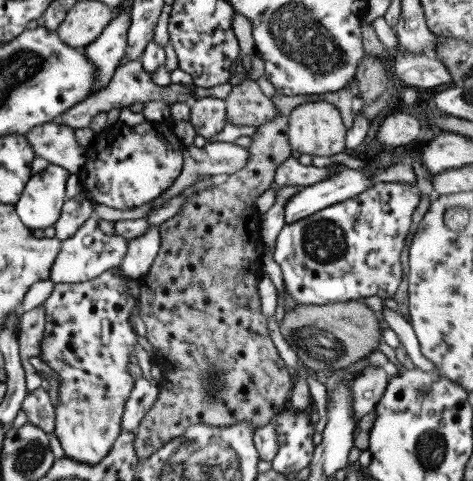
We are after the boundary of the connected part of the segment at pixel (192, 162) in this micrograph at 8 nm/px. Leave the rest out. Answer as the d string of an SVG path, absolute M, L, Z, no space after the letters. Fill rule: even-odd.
M214 141L199 148L195 145L185 146L183 168L174 184L162 195L150 203L150 212L166 204L167 200L178 196L186 188L190 188L202 176L215 174L232 175L246 165L250 152L236 143Z

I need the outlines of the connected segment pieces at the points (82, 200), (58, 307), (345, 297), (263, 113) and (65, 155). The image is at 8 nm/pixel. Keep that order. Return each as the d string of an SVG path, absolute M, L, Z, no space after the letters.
M83 189L75 197L67 199L60 214L61 218L54 226L55 236L61 241L72 236L90 216L96 216L94 207L95 204Z
M105 270L92 280L77 283L55 283L54 290L52 290L50 296L44 301L45 329L40 344L39 357L55 371L59 378L59 401L54 405L54 411L56 411L54 416L54 433L56 434L58 441L60 441L62 449L64 449L65 457L77 462L82 462L86 465L99 464L107 454L110 453L116 440L121 436L121 420L124 412L124 405L126 404L128 397L130 397L132 387L134 387L135 383L134 378L128 374L128 364L130 364L129 355L134 352L135 345L138 343L138 334L130 322L130 315L138 314L140 312L140 302L139 298L134 298L134 296L130 294L130 290L128 290L126 283L128 283L128 277L126 275L118 276L118 274L114 274L111 270Z
M378 182L354 198L286 224L274 244L274 260L282 270L286 292L297 303L315 305L362 301L367 296L379 296L383 300L394 298L404 278L400 256L406 237L412 233L412 214L420 202L420 196L420 190L414 183Z
M250 78L233 86L225 102L227 122L238 128L242 126L258 128L272 120L278 113L272 99L264 96L257 82Z
M50 121L30 129L25 136L36 157L63 166L70 173L81 174L85 166L86 147L78 144L74 131Z

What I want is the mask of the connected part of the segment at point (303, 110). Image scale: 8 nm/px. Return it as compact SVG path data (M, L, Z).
M306 102L295 107L288 116L288 138L290 146L300 154L330 157L346 150L346 132L338 109L330 102Z

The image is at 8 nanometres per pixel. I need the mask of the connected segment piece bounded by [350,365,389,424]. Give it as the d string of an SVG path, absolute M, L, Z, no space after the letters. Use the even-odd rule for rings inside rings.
M368 365L358 376L353 379L352 405L354 405L354 419L357 424L368 412L372 411L376 403L384 394L388 386L388 374L380 366Z

